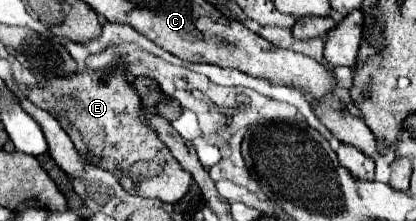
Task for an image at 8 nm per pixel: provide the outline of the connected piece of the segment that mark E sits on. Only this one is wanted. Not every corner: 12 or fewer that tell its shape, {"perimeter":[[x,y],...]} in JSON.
{"perimeter":[[123,65],[29,89],[77,153],[131,195],[177,203],[191,175],[141,119]]}

